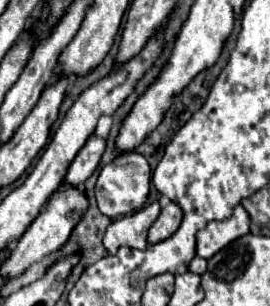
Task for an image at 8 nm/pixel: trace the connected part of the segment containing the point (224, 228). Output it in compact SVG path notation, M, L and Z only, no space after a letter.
M237 205L233 215L223 221L209 221L205 229L197 231L197 249L195 255L203 259L211 259L217 251L221 251L231 241L249 233L249 215L247 211Z

